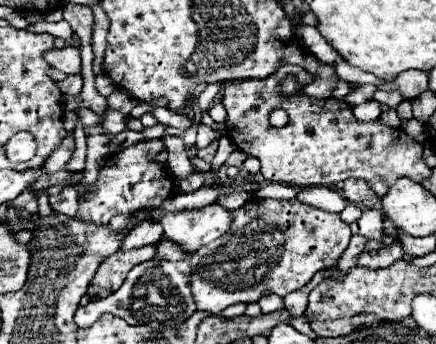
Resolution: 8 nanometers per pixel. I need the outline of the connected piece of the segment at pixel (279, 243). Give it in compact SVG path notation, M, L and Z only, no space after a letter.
M249 199L237 217L237 231L223 235L213 243L195 251L189 257L191 263L191 293L197 309L207 313L221 313L233 303L255 303L261 295L275 293L285 297L291 291L301 289L311 277L327 267L335 267L341 253L347 249L351 239L351 227L341 221L339 213L329 213L311 205L303 205L297 199L275 201L275 199Z

